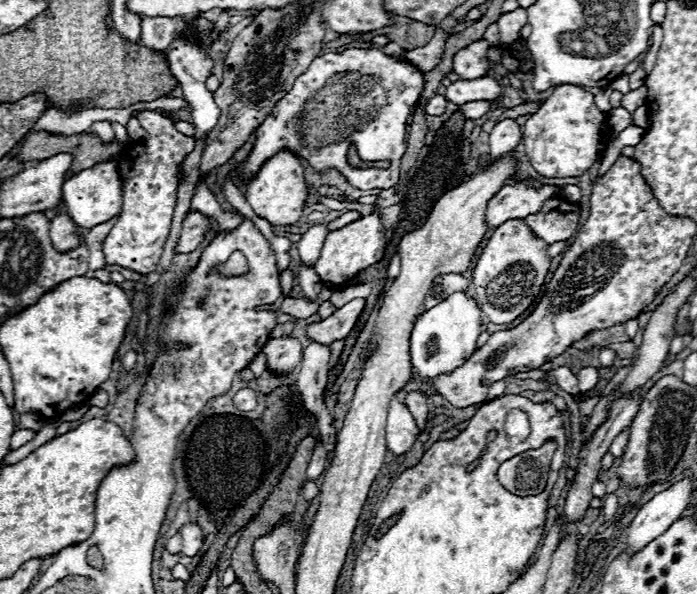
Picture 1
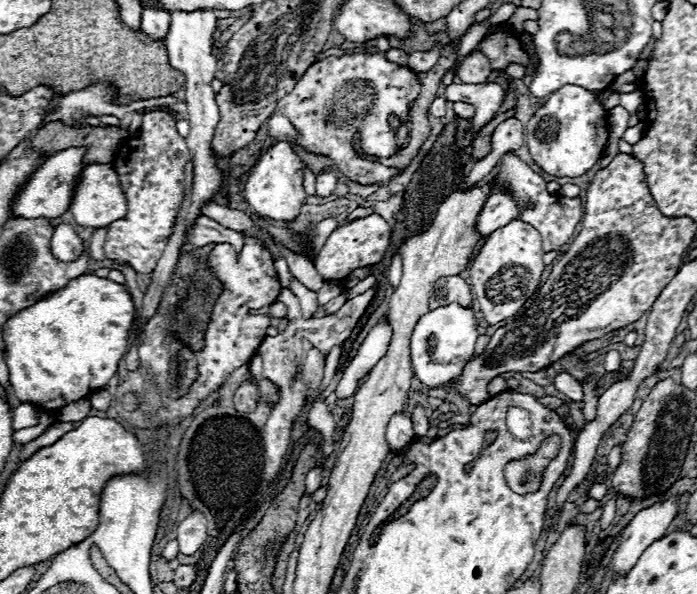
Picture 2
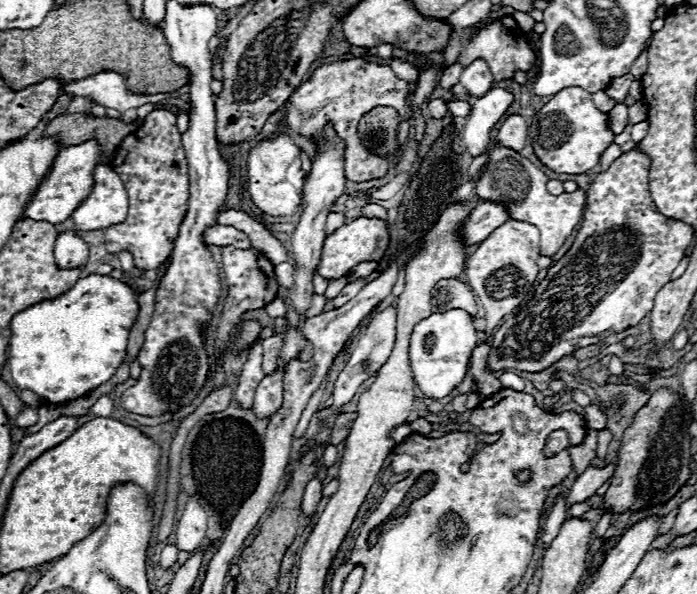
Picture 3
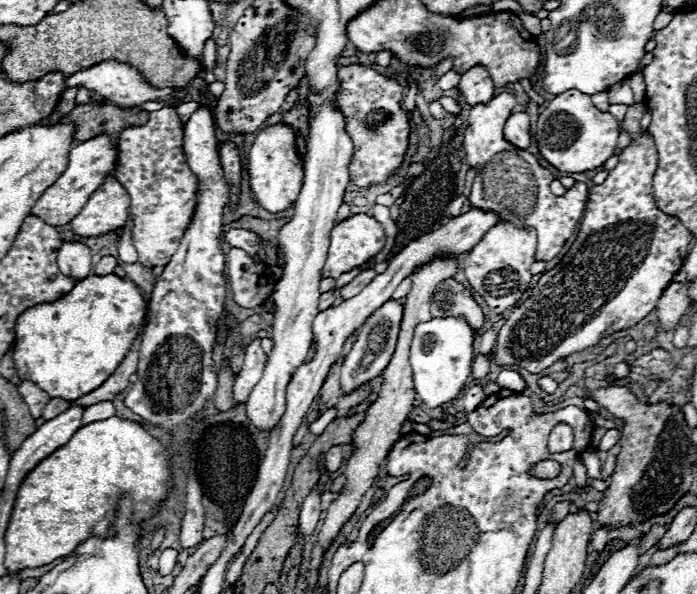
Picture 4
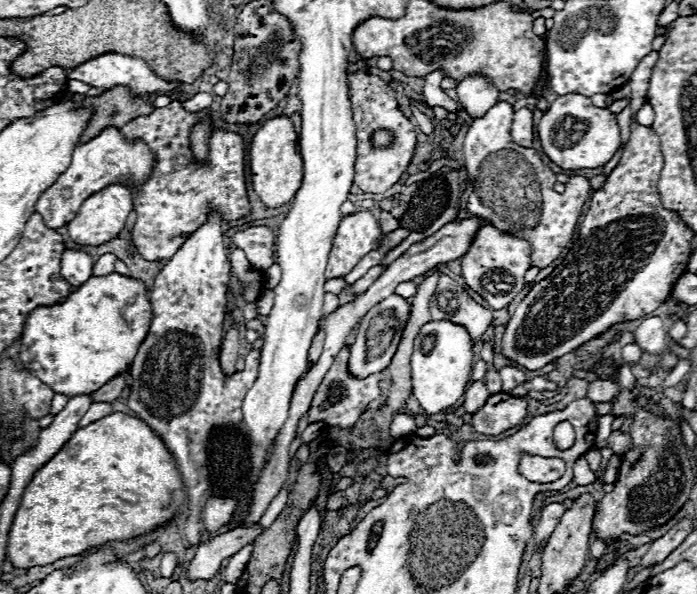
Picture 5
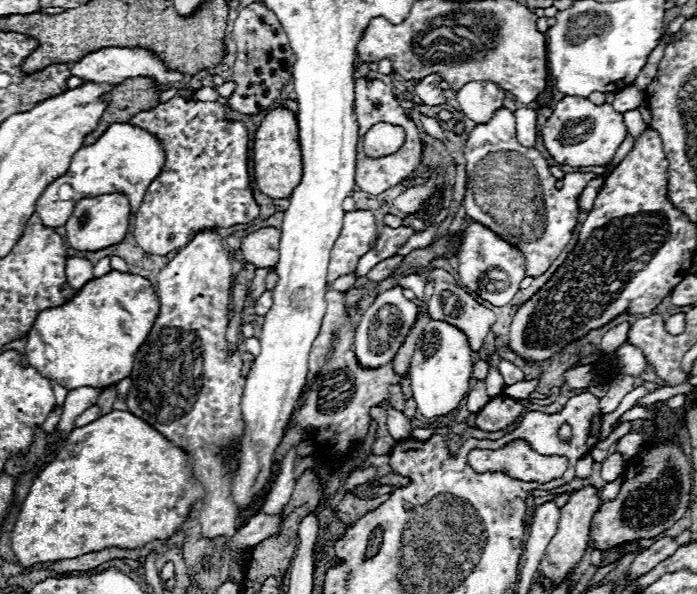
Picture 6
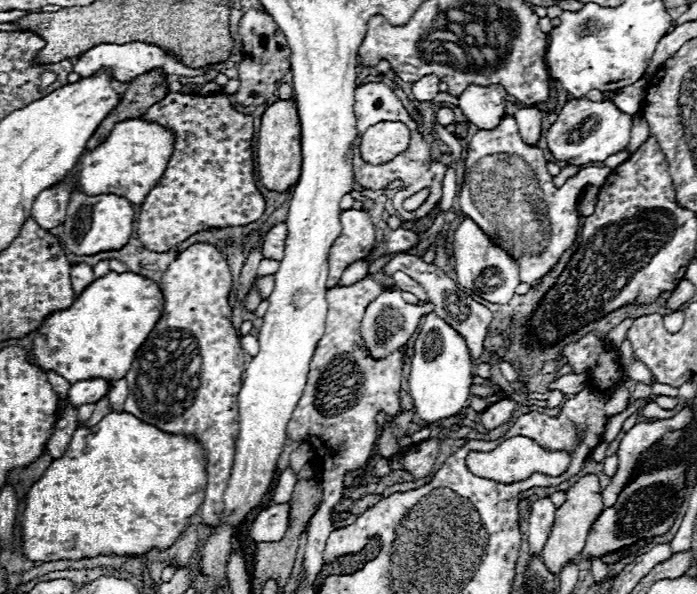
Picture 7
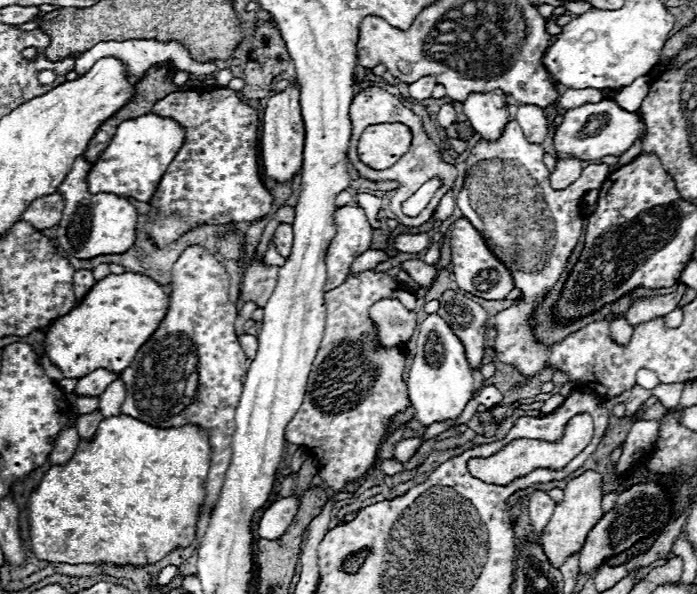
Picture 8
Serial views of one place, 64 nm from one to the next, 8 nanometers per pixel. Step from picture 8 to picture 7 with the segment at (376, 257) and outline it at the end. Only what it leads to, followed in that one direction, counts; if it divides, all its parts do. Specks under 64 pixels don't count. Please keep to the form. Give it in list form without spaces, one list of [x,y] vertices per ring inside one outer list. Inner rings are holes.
[[[368,256],[356,260],[354,264],[350,264],[350,266],[344,270],[342,278],[340,278],[340,286],[348,286],[348,284],[354,284],[354,282],[358,282],[360,278],[364,278],[364,276],[368,274],[368,266],[370,266]]]

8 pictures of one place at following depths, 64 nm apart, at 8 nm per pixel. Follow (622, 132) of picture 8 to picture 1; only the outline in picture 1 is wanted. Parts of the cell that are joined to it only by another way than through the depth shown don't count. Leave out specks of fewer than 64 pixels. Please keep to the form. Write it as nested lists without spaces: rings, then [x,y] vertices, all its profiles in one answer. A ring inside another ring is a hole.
[[[572,84],[554,88],[548,100],[522,126],[524,152],[534,170],[546,178],[582,176],[604,152],[610,130],[602,130],[606,114],[598,110],[594,94]]]

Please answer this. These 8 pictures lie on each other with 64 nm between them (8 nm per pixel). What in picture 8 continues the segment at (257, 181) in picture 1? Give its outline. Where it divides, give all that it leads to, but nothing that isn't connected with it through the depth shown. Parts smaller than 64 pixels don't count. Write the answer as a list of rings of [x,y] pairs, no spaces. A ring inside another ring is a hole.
[[[292,82],[286,90],[272,94],[264,110],[260,154],[264,160],[266,178],[288,182],[300,170],[302,156],[304,156],[304,138],[306,138],[306,128],[304,128],[304,118],[300,110],[300,88],[296,82]]]

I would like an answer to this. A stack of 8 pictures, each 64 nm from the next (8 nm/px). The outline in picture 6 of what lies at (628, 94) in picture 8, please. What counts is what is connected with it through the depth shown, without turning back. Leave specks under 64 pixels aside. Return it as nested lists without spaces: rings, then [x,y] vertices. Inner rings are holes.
[[[628,86],[628,88],[622,88],[620,92],[614,94],[614,100],[612,100],[612,108],[616,108],[616,112],[628,112],[628,110],[634,110],[634,108],[640,108],[644,104],[644,98],[646,94],[640,92],[636,86]]]

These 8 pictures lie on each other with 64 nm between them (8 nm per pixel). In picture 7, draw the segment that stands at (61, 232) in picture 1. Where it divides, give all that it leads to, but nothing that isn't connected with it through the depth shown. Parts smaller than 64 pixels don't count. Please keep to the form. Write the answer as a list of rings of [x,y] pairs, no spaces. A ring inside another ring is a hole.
[[[74,264],[74,266],[72,266],[72,272],[70,272],[70,278],[72,278],[72,288],[74,288],[76,296],[82,294],[88,284],[94,282],[92,268],[86,266],[86,264]]]

